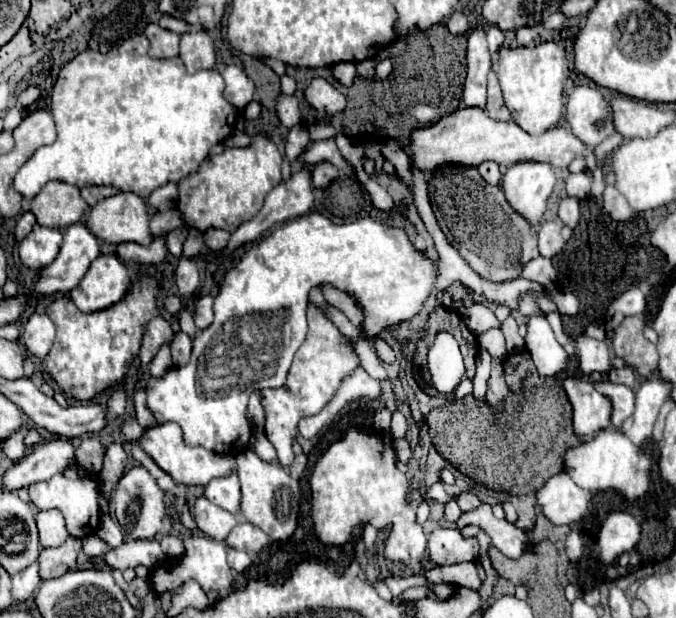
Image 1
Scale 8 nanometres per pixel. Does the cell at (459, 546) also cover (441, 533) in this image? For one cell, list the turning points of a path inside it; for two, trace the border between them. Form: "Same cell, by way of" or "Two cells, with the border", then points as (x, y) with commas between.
Same cell, by way of (450, 539)

